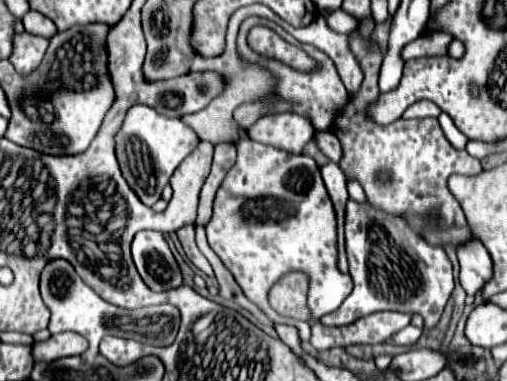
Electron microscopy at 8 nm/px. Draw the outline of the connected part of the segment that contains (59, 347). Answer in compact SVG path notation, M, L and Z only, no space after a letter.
M60 332L60 334L52 334L44 342L34 342L32 354L34 354L34 360L38 362L52 362L62 356L78 356L86 348L88 348L88 342L80 334Z

